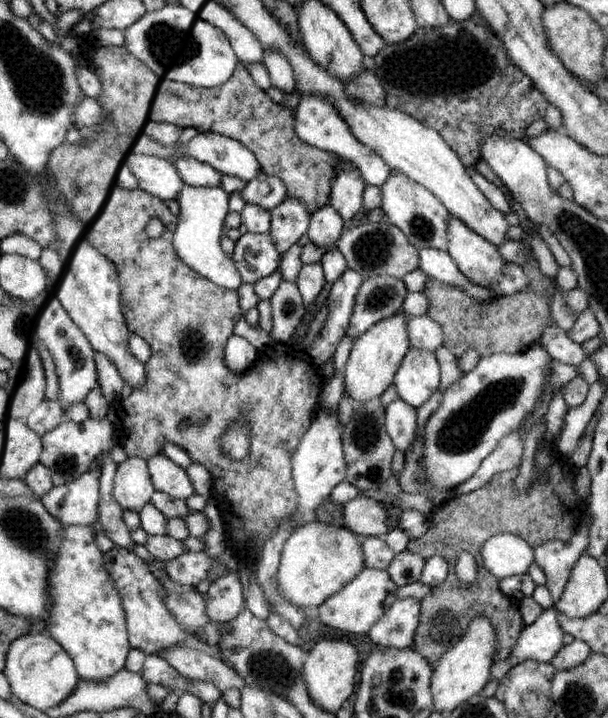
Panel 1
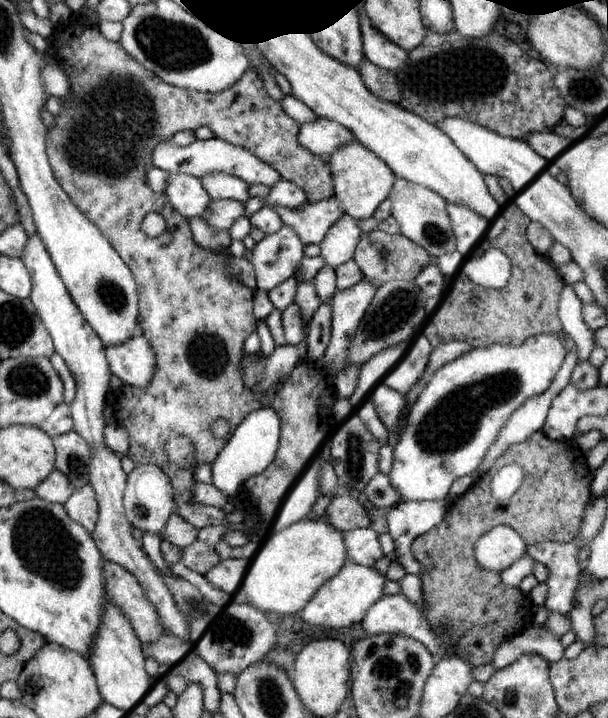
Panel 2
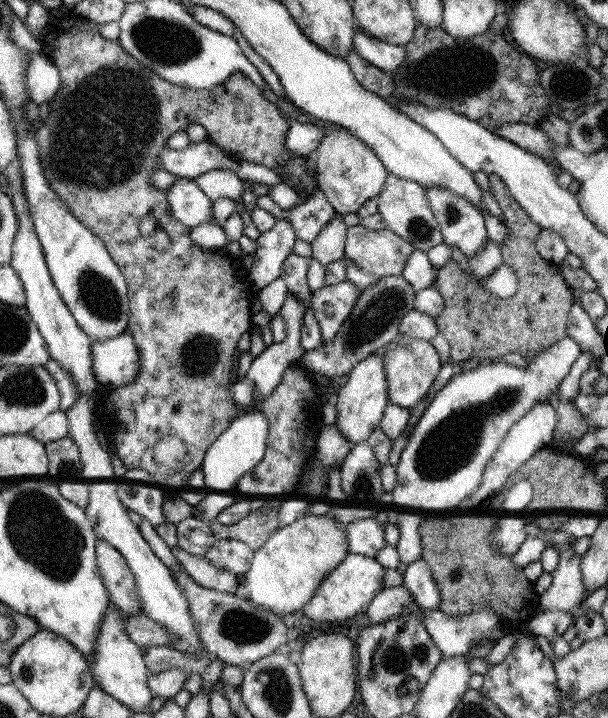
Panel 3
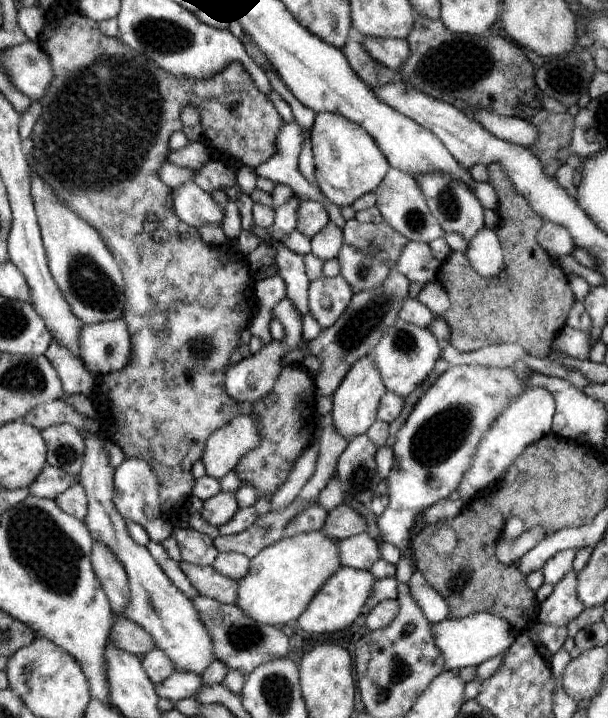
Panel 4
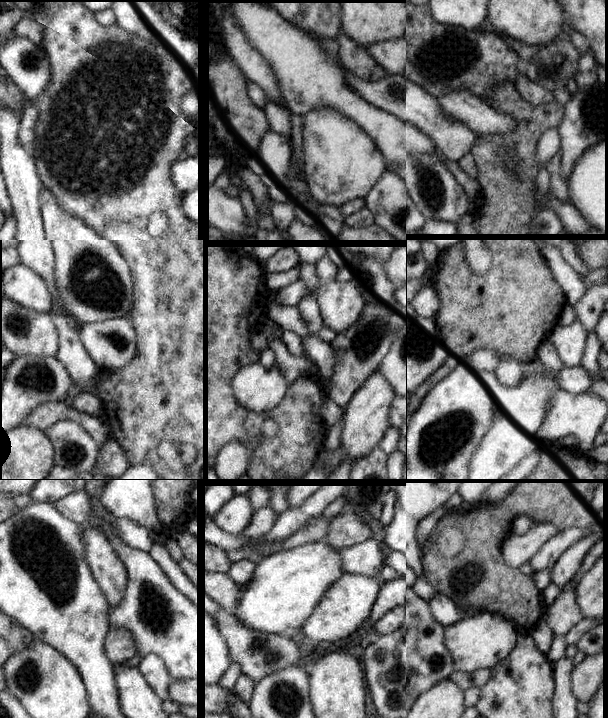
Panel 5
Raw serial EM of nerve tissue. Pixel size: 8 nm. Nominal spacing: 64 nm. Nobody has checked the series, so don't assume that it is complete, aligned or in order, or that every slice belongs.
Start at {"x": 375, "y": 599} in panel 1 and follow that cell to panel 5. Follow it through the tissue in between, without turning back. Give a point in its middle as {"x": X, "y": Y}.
{"x": 345, "y": 606}

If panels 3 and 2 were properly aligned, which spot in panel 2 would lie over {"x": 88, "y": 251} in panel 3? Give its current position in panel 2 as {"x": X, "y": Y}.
{"x": 93, "y": 247}

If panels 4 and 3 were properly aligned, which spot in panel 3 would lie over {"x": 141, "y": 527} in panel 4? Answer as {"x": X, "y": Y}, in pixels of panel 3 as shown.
{"x": 141, "y": 515}

